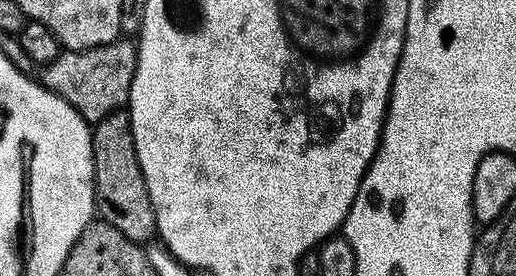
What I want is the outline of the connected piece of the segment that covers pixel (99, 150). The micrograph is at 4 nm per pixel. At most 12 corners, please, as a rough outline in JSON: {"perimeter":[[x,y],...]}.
{"perimeter":[[128,110],[91,130],[96,210],[132,243],[157,235]]}

